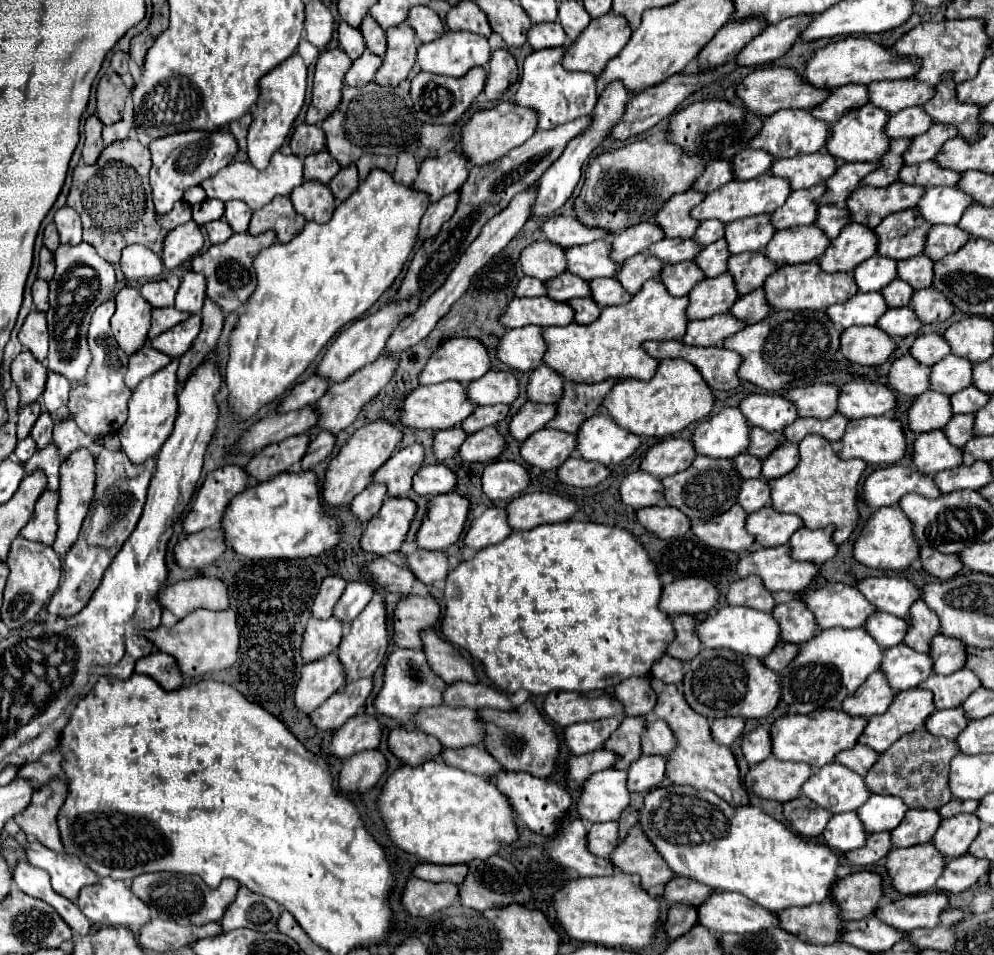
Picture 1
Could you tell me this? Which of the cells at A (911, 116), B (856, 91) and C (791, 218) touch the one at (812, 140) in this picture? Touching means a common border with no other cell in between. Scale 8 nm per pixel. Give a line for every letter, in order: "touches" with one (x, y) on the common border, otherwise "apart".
A: apart
B: touches (820, 118)
C: apart

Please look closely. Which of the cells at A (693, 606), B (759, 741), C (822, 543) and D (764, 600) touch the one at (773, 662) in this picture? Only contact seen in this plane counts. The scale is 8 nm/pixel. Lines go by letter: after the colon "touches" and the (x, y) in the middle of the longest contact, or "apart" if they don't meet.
A: apart
B: apart
C: apart
D: apart

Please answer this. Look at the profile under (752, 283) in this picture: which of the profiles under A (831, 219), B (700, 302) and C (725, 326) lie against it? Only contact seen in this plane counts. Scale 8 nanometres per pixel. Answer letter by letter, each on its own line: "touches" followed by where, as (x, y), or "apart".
A: apart
B: touches (734, 282)
C: apart

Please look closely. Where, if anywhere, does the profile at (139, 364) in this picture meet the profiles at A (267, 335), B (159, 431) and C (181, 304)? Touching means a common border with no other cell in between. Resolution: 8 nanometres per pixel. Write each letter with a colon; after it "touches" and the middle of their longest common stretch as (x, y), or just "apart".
A: apart
B: touches (151, 375)
C: apart

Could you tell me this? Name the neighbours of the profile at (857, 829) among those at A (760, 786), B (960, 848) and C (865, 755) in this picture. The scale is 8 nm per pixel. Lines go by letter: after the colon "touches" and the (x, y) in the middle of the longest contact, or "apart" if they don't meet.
A: apart
B: apart
C: apart

